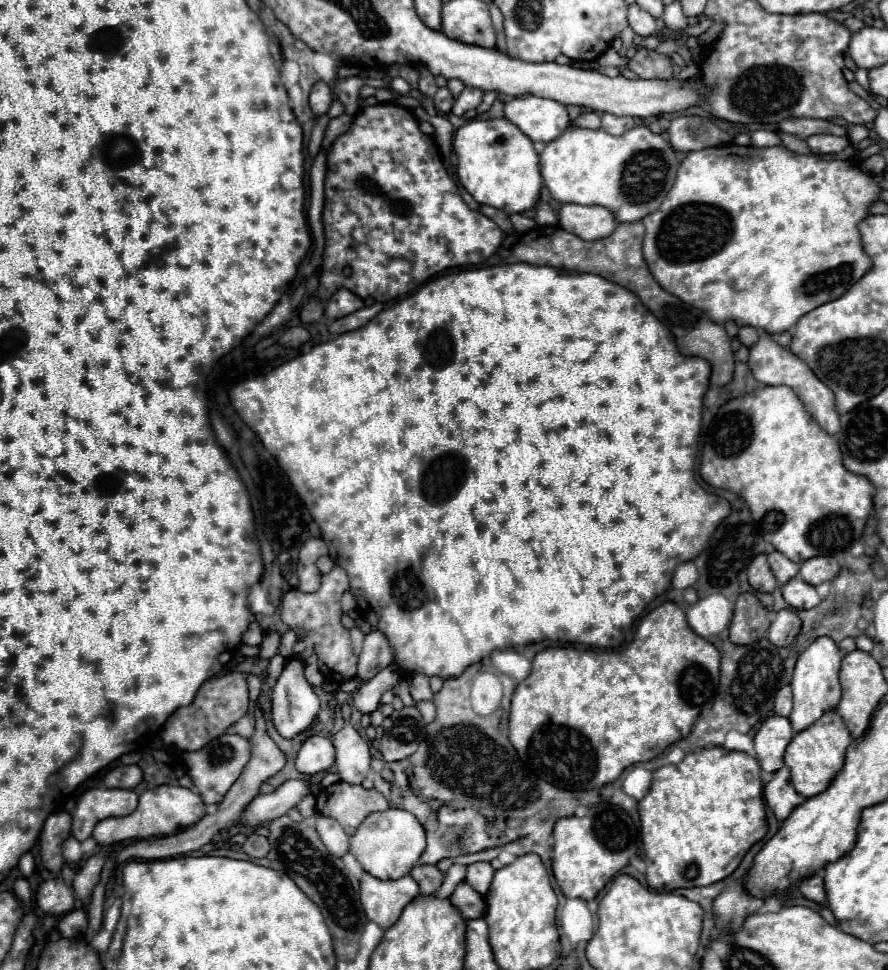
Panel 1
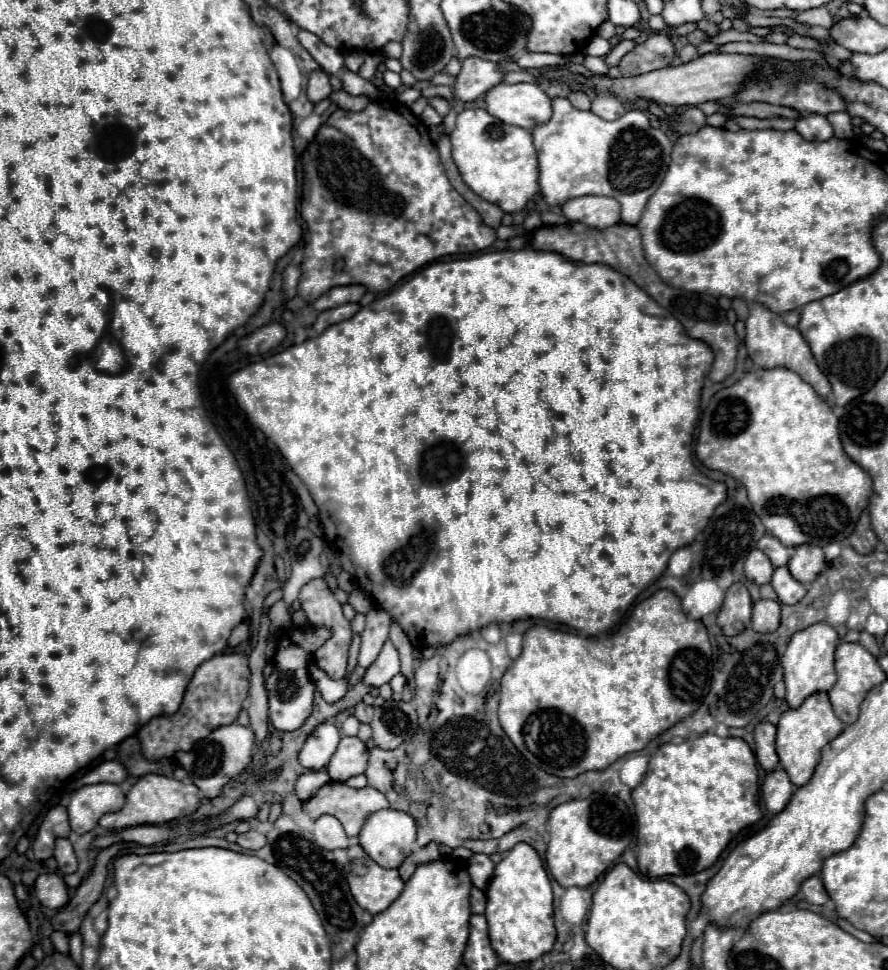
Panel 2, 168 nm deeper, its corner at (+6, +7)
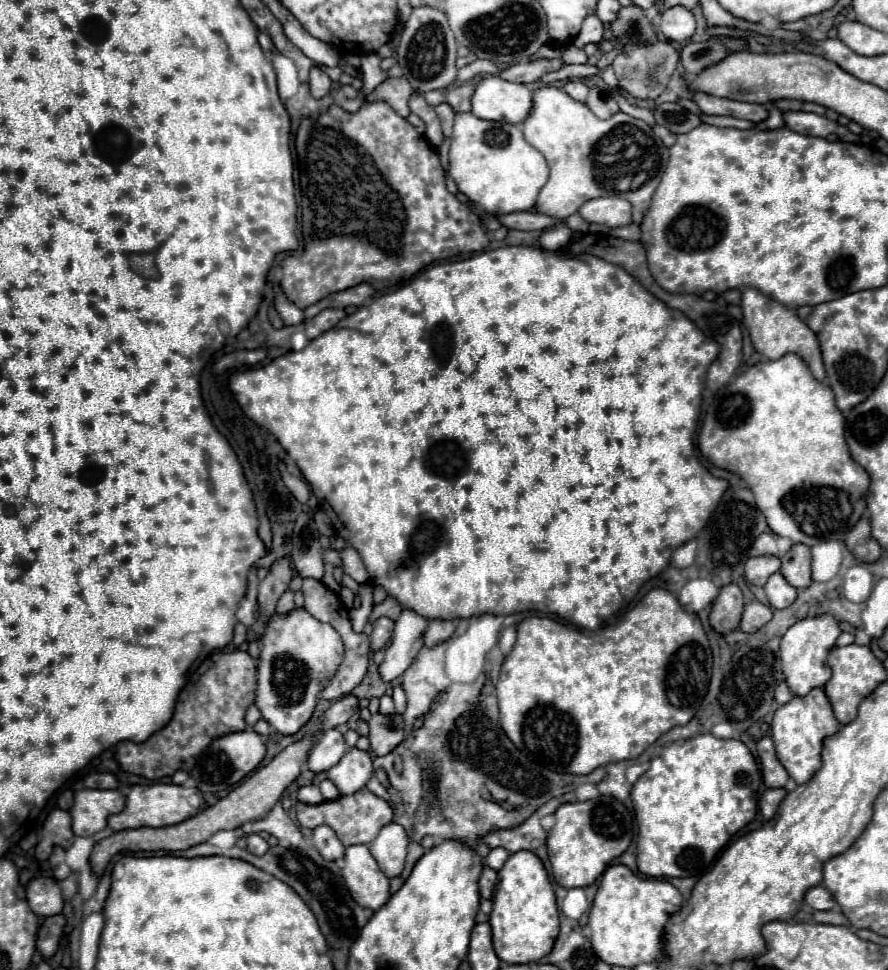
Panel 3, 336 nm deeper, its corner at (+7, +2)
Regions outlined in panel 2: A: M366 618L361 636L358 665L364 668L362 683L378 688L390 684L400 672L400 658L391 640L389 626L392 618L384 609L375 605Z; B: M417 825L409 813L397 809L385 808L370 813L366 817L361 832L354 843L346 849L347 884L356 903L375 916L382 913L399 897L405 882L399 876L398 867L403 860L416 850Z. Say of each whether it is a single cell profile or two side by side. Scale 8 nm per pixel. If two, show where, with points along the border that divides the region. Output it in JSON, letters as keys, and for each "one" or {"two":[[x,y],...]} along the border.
{"A":{"two":[[388,639],[382,645],[372,663],[364,670]]},"B":{"two":[[356,841],[378,864],[384,868],[397,869]]}}

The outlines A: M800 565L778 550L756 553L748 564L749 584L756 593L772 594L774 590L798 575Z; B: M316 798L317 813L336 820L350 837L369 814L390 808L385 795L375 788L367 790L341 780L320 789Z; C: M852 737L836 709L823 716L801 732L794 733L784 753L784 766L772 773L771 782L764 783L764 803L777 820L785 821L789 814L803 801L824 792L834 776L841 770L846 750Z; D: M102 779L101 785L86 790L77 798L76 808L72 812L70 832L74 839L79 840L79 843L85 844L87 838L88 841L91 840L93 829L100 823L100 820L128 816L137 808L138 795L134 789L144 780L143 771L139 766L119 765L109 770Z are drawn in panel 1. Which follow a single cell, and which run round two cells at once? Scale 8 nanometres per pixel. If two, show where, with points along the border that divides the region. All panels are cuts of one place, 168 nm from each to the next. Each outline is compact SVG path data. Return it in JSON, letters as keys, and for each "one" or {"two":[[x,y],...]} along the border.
{"A":{"two":[[767,554],[768,566],[779,585]]},"B":"one","C":{"two":[[784,766],[789,769],[789,781],[792,786],[806,798]]},"D":{"two":[[99,785],[116,787],[133,789]]}}

